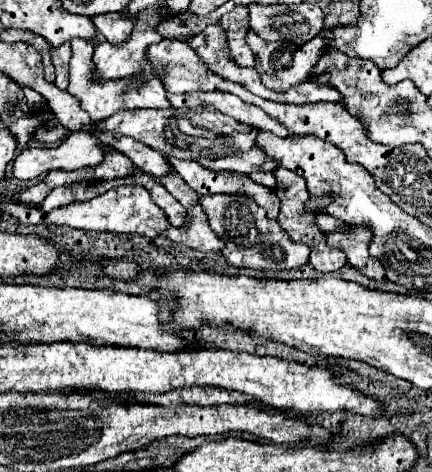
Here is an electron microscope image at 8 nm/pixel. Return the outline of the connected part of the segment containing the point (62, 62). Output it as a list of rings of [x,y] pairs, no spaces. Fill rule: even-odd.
[[[64,43],[60,49],[52,49],[52,63],[56,67],[54,85],[60,89],[68,87],[68,61],[70,61],[70,43]]]

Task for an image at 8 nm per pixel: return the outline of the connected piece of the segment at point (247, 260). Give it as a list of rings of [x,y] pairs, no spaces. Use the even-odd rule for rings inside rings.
[[[204,195],[200,197],[212,231],[226,243],[222,255],[234,267],[250,267],[258,271],[280,271],[280,269],[298,269],[308,261],[308,247],[292,243],[284,229],[278,227],[278,221],[270,221],[266,211],[246,195]]]

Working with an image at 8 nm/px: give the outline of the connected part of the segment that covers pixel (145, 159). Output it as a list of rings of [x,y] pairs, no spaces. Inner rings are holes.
[[[114,139],[112,147],[120,153],[124,153],[136,167],[140,167],[144,173],[154,175],[156,179],[162,179],[172,173],[172,165],[166,161],[164,155],[152,151],[150,147],[144,147],[144,143],[136,143],[134,139]]]

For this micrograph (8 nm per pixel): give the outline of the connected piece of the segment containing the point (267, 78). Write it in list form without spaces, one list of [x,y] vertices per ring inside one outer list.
[[[248,31],[246,39],[248,39],[248,45],[250,45],[250,49],[254,51],[254,57],[256,57],[256,71],[260,73],[264,87],[272,89],[272,91],[288,91],[294,85],[304,83],[310,77],[310,73],[316,67],[320,55],[326,49],[326,43],[320,35],[314,37],[312,41],[304,43],[304,45],[290,45],[290,43],[280,43],[280,41],[274,41],[274,43],[260,41],[260,37],[254,35],[254,31]]]

